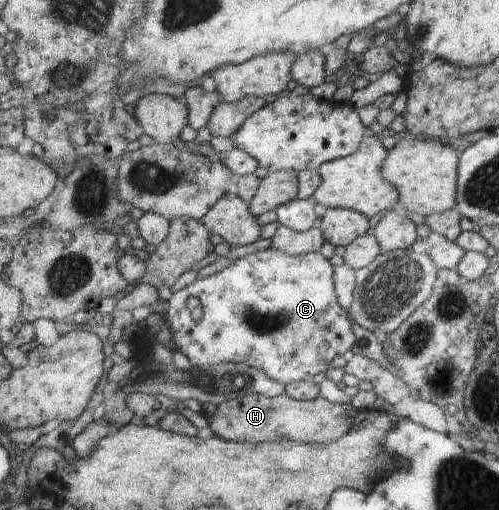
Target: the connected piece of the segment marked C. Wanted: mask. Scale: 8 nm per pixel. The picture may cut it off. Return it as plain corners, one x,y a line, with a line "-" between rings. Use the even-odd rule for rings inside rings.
275,248
261,250
237,259
215,275
199,279
168,300
168,309
162,320
173,334
173,342
194,366
212,366
222,363
244,363
263,370
269,378
286,386
298,381
313,381
321,372
329,370
329,364
351,351
355,340
353,319
341,306
334,282
335,266
321,254
315,252
302,256
289,256
-
189,298
197,298
204,311
200,320
193,320
187,306

